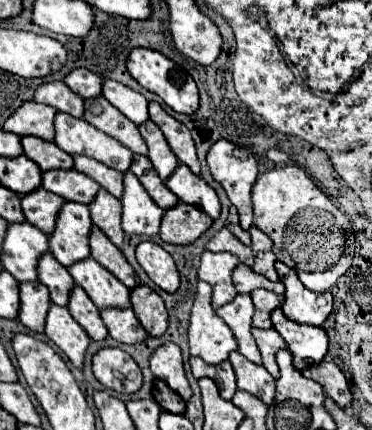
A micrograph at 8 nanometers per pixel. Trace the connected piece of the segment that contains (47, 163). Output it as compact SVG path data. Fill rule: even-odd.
M22 137L22 145L24 145L24 155L28 159L32 159L42 171L74 167L72 155L62 151L56 143L48 143L48 141L36 139L36 137Z

